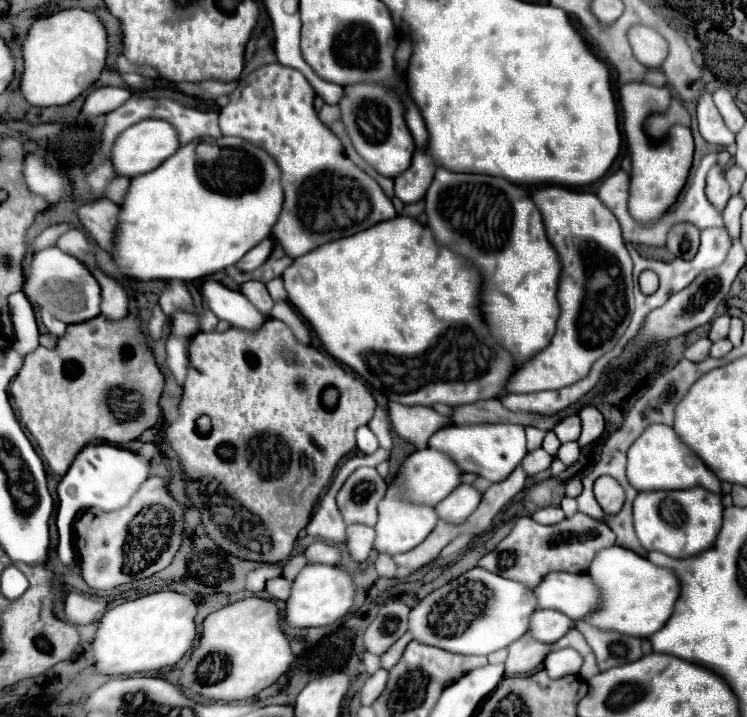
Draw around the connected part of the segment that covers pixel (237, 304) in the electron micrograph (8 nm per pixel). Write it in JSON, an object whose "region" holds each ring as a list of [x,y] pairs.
{"region":[[[206,281],[200,291],[216,317],[228,321],[236,329],[258,331],[268,321],[268,315],[258,311],[240,291],[232,291],[222,283]]]}

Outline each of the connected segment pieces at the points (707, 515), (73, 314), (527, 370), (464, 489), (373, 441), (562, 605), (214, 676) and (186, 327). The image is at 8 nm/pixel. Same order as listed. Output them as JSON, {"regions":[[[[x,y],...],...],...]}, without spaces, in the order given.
{"regions":[[[[702,487],[684,491],[648,491],[638,493],[634,501],[634,529],[646,551],[660,551],[676,559],[698,555],[716,541],[722,527],[722,495]]],[[[48,247],[34,255],[30,269],[26,271],[24,293],[30,301],[48,309],[56,319],[64,323],[82,323],[100,315],[102,293],[98,281],[82,261],[60,251],[58,247]]],[[[536,187],[530,197],[544,217],[548,239],[562,263],[558,287],[560,319],[550,345],[516,371],[508,383],[508,393],[562,389],[584,379],[592,363],[618,343],[634,311],[632,259],[624,247],[616,217],[600,199],[566,187]]],[[[460,485],[436,505],[436,511],[440,519],[448,523],[464,523],[474,513],[480,499],[482,493],[474,485]]],[[[366,425],[358,429],[356,439],[358,439],[358,451],[362,451],[362,453],[374,453],[380,447],[376,435]]],[[[552,573],[534,589],[534,593],[540,609],[558,609],[574,621],[584,619],[588,611],[596,611],[596,603],[600,603],[600,591],[596,591],[596,585],[586,573]]],[[[246,597],[204,619],[200,645],[182,667],[180,685],[212,701],[240,701],[256,697],[294,663],[290,641],[280,627],[280,609],[270,599]]],[[[176,313],[172,319],[172,335],[176,337],[186,337],[186,335],[194,335],[198,331],[198,323],[196,317],[190,313]]]]}

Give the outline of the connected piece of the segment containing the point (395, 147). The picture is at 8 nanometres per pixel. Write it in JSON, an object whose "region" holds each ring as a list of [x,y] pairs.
{"region":[[[358,83],[344,89],[346,93],[340,101],[342,121],[354,143],[354,149],[384,177],[396,177],[406,171],[410,167],[416,145],[404,123],[404,105],[398,93],[376,83]]]}

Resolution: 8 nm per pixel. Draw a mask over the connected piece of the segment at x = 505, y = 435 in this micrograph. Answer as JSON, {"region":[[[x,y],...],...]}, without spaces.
{"region":[[[472,423],[472,425],[448,425],[436,431],[428,447],[450,455],[458,467],[466,473],[476,473],[492,483],[508,477],[526,455],[526,435],[522,425],[506,423]]]}

